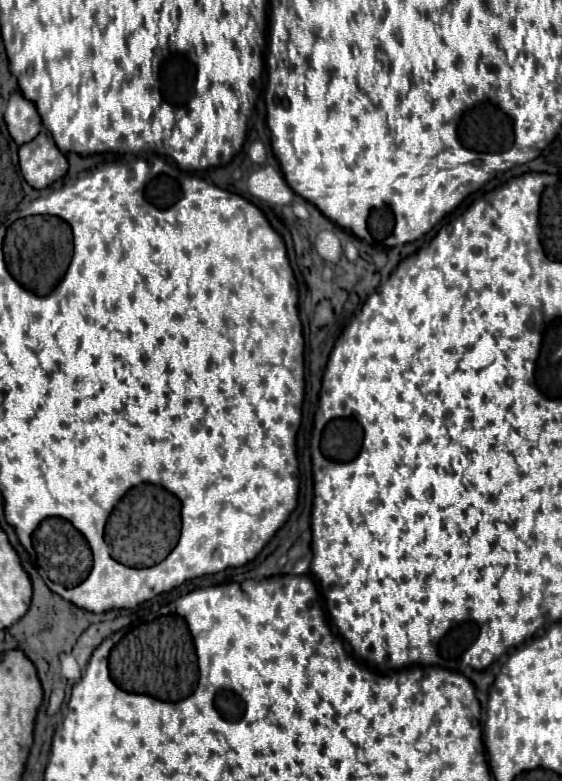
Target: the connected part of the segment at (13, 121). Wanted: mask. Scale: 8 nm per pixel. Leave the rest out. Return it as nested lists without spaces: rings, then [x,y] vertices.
[[[19,90],[11,92],[7,110],[5,110],[5,122],[9,128],[9,134],[17,144],[29,142],[29,138],[35,138],[41,132],[41,116],[31,100],[27,100]]]

